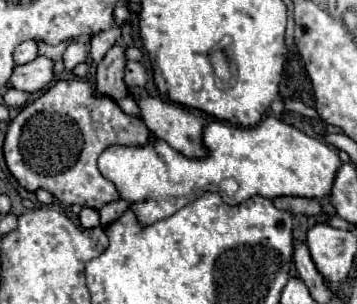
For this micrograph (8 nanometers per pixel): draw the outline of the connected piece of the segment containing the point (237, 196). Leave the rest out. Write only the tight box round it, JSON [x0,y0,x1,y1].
[99,115,341,227]

